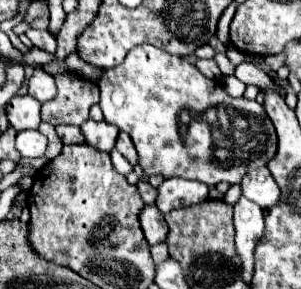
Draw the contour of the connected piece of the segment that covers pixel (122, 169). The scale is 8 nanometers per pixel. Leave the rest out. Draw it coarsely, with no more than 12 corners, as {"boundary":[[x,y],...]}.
{"boundary":[[117,149],[111,151],[115,169],[121,175],[133,171],[123,155]]}

